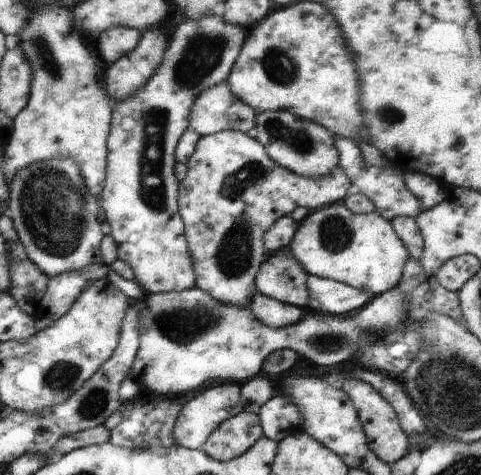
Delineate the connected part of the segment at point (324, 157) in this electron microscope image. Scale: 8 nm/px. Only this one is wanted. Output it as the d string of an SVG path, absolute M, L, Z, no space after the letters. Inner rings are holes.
M261 112L258 114L258 124L253 130L255 140L258 140L266 154L273 162L308 178L322 178L328 176L332 170L339 166L339 152L332 138L331 132L319 123L310 122L308 119L298 118L289 112Z

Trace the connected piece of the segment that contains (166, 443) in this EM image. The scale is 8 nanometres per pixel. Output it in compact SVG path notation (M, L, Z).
M138 398L122 404L122 420L111 431L110 442L114 446L126 448L172 448L176 446L174 438L175 424L179 419L182 406L171 400L160 398Z

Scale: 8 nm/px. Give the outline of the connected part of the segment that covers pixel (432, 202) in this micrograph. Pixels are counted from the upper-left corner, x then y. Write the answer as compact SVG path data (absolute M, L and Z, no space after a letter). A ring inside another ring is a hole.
M404 172L403 176L406 187L420 200L423 210L434 208L436 204L440 204L440 202L447 199L445 192L437 184L437 180L433 174Z

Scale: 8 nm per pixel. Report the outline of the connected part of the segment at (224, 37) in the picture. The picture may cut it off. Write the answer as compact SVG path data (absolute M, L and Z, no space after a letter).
M220 13L186 20L172 27L171 45L158 72L136 96L113 104L111 134L107 141L106 188L100 194L101 217L110 224L118 260L130 266L134 281L146 294L196 288L184 224L178 214L175 149L191 127L196 98L227 81L248 33L242 26L226 22Z

